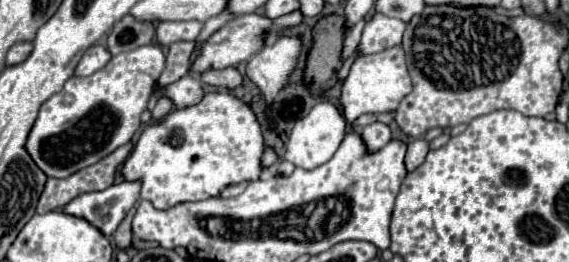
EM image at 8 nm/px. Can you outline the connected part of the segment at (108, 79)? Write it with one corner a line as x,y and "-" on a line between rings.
148,44
140,46
130,52
122,52
118,56
112,56
112,60
100,70
86,78
72,76
66,80
62,92
48,98
38,114
38,120
28,136
26,148
32,156
32,160
38,164
38,168
52,178
68,178
74,172
88,168
96,162
100,162
104,156
114,152
118,146
128,144
134,136
134,132
140,128
140,116
146,110
146,104
156,88
156,82
164,70
164,54
158,46

